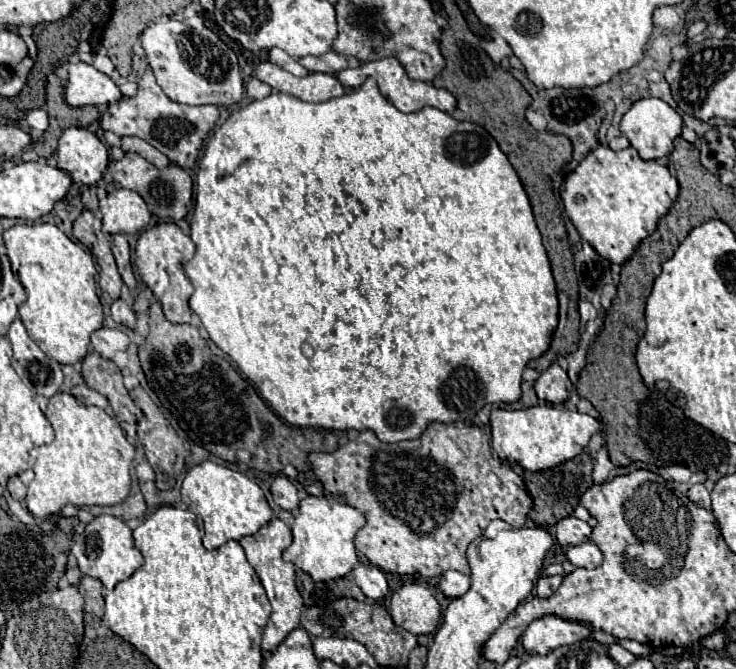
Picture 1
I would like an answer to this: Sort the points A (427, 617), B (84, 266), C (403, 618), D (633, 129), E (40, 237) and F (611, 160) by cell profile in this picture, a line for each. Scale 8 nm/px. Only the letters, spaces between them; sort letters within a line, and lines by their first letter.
A C
B E
D
F

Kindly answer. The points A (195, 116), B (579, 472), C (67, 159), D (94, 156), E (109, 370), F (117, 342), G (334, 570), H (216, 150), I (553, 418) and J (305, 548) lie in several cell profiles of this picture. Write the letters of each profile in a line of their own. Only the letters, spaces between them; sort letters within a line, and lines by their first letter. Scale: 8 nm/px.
A
B
C D
E
F
G J
H
I

